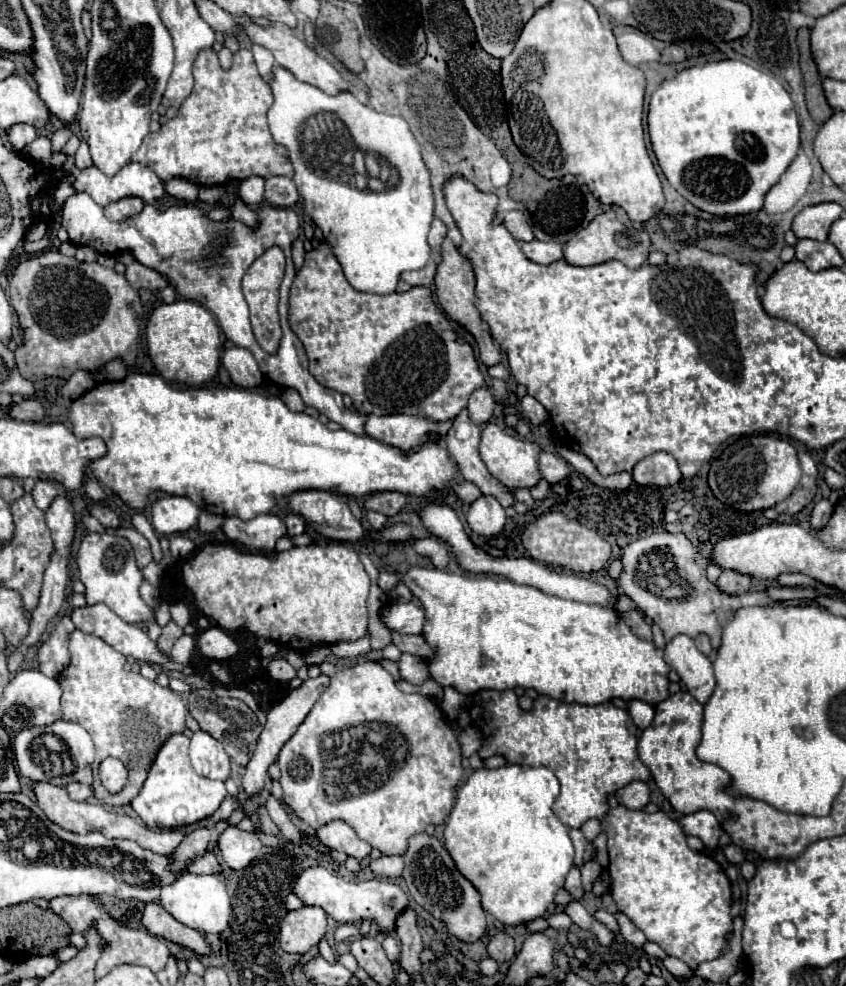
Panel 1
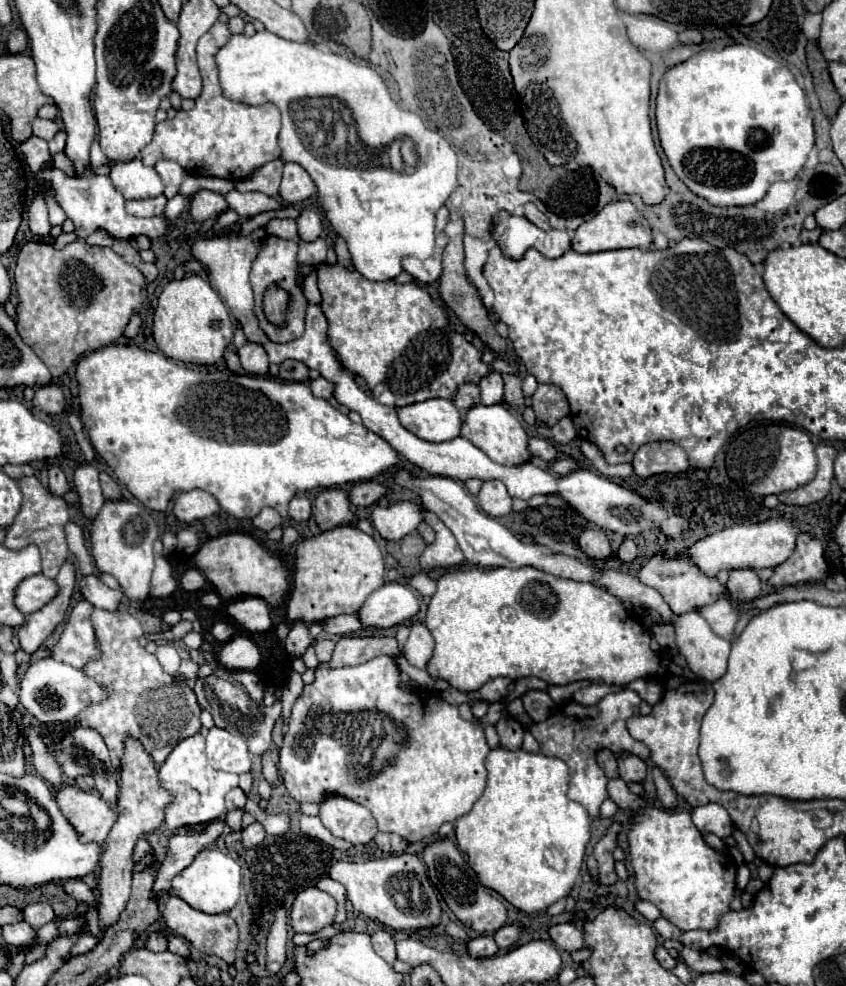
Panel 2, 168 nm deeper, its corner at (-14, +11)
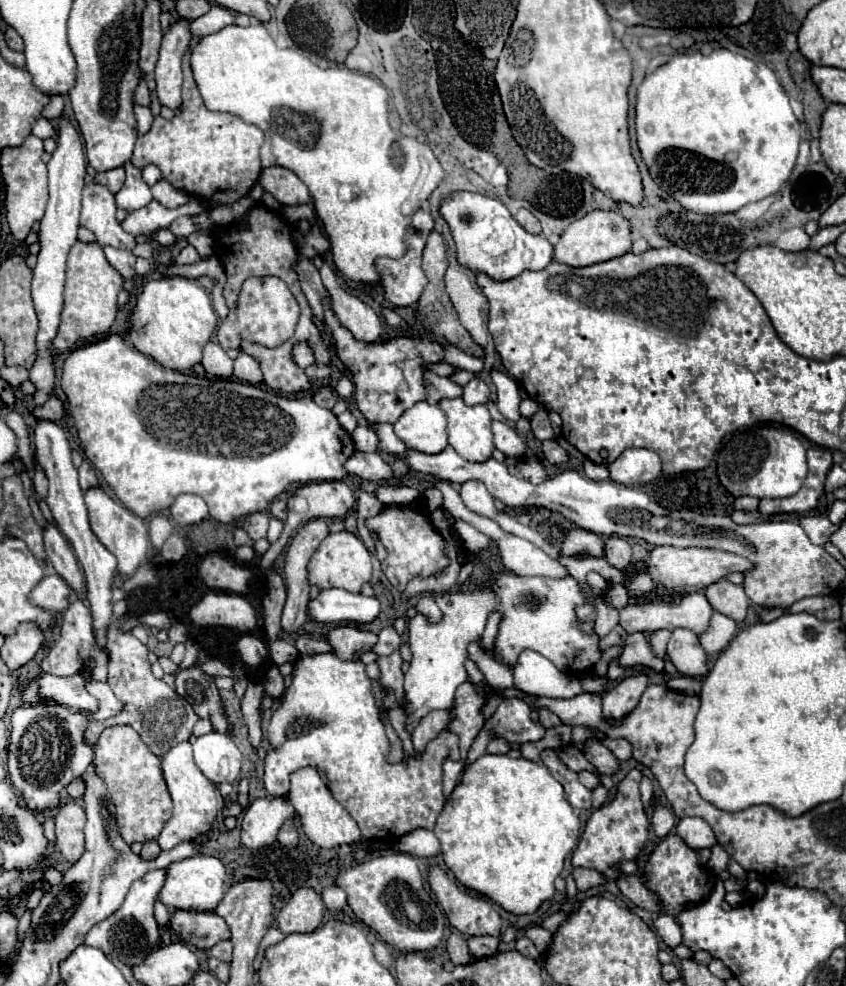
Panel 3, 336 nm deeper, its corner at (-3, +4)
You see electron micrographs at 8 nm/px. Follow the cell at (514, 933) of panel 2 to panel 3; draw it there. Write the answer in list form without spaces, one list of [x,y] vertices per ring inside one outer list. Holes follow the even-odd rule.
[[[475,936],[467,940],[471,954],[475,954],[477,958],[485,958],[485,956],[493,956],[497,952],[499,946],[499,938],[495,936]]]

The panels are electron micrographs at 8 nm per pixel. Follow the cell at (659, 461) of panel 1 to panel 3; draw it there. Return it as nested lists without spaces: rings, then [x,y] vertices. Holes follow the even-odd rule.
[[[629,448],[609,466],[609,472],[619,484],[645,484],[661,474],[661,458],[653,450]]]

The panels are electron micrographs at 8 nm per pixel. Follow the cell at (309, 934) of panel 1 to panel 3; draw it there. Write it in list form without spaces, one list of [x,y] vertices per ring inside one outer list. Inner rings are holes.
[[[299,888],[277,916],[277,928],[283,934],[309,934],[323,922],[323,902],[313,888]]]

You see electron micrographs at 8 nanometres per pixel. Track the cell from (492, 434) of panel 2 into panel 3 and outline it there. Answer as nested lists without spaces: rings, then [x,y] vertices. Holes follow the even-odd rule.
[[[445,398],[439,408],[449,420],[449,444],[469,462],[487,462],[493,456],[495,440],[487,406],[469,406],[463,398]]]

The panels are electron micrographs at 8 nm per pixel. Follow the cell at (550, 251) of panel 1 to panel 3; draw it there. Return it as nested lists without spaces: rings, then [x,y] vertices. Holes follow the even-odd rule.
[[[457,192],[449,200],[445,200],[445,204],[441,206],[441,216],[451,226],[451,232],[457,244],[457,260],[463,266],[471,268],[473,272],[485,272],[487,276],[495,280],[509,280],[521,274],[525,268],[543,270],[553,260],[553,244],[547,238],[533,236],[523,226],[519,226],[517,220],[509,214],[509,210],[497,198],[489,198],[489,196],[473,194],[473,192]]]

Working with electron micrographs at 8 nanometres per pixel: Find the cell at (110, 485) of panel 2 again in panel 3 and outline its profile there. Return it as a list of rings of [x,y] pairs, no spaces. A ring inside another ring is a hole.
[[[83,462],[81,468],[79,468],[79,486],[81,486],[83,492],[87,492],[89,488],[97,488],[97,486],[99,486],[97,474],[95,474],[95,470],[91,468],[89,462]]]

